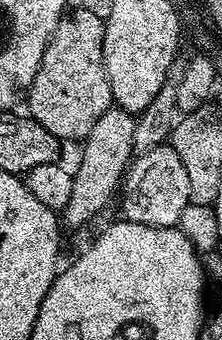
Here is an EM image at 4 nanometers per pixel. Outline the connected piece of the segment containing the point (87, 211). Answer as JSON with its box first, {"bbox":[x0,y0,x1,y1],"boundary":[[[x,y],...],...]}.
{"bbox":[62,106,136,229],"boundary":[[[115,106],[106,110],[98,122],[94,122],[94,130],[82,142],[84,148],[80,152],[80,161],[72,172],[74,191],[70,194],[70,202],[62,209],[62,224],[65,229],[80,228],[88,224],[114,197],[121,191],[125,173],[134,159],[134,126],[136,116],[131,112]]]}

